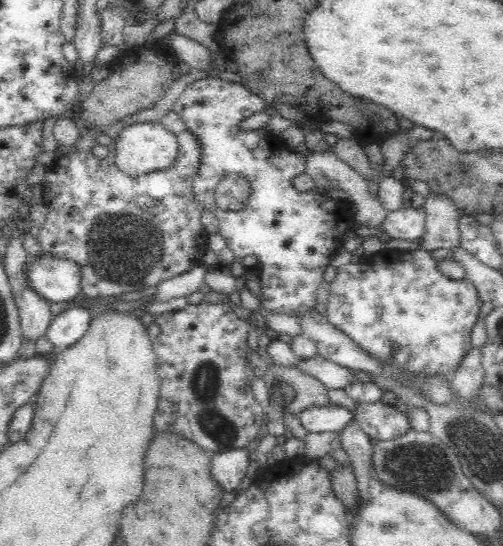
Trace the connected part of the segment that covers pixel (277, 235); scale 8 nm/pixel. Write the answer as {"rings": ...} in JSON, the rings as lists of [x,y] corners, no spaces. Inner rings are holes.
{"rings":[[[204,77],[193,81],[184,89],[184,91],[175,101],[172,111],[176,112],[184,120],[186,128],[189,129],[195,136],[197,136],[199,142],[202,144],[200,167],[197,171],[197,174],[194,176],[193,182],[193,188],[197,199],[201,201],[203,205],[205,205],[206,210],[211,211],[217,217],[219,221],[219,232],[226,240],[226,248],[229,248],[229,250],[233,251],[233,254],[236,256],[236,258],[242,259],[245,256],[256,256],[257,264],[253,267],[253,269],[257,272],[260,280],[261,294],[257,297],[259,306],[269,312],[293,316],[298,322],[298,318],[303,313],[312,311],[317,306],[317,296],[315,295],[315,292],[319,288],[321,282],[324,280],[323,270],[329,264],[333,263],[334,251],[341,241],[341,232],[347,232],[348,230],[351,230],[353,228],[351,226],[356,224],[356,220],[353,218],[353,211],[351,212],[349,204],[345,204],[345,202],[342,202],[341,199],[333,198],[333,196],[330,194],[330,190],[319,189],[316,187],[309,192],[298,192],[295,187],[293,187],[291,180],[296,177],[304,176],[305,170],[305,159],[303,156],[299,155],[297,151],[290,148],[287,144],[282,143],[279,138],[274,137],[271,132],[266,131],[264,128],[249,131],[241,131],[239,129],[239,122],[241,122],[241,120],[249,118],[251,114],[262,112],[265,106],[267,105],[263,100],[263,97],[251,92],[251,90],[249,90],[243,84],[241,85],[238,83],[229,82],[224,79],[220,79],[219,77]],[[227,175],[243,175],[247,179],[247,182],[252,189],[252,194],[250,195],[247,205],[245,205],[242,209],[233,212],[219,209],[214,200],[214,193],[217,183],[223,180],[223,178],[225,178]]]}

